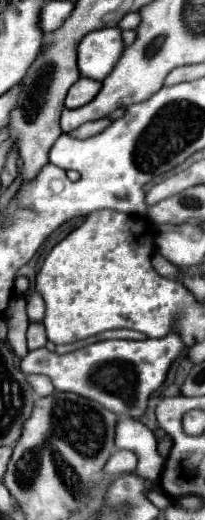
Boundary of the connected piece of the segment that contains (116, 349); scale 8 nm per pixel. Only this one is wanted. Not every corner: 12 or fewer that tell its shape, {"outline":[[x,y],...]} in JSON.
{"outline":[[179,336],[103,340],[21,372],[141,418],[183,350]]}

